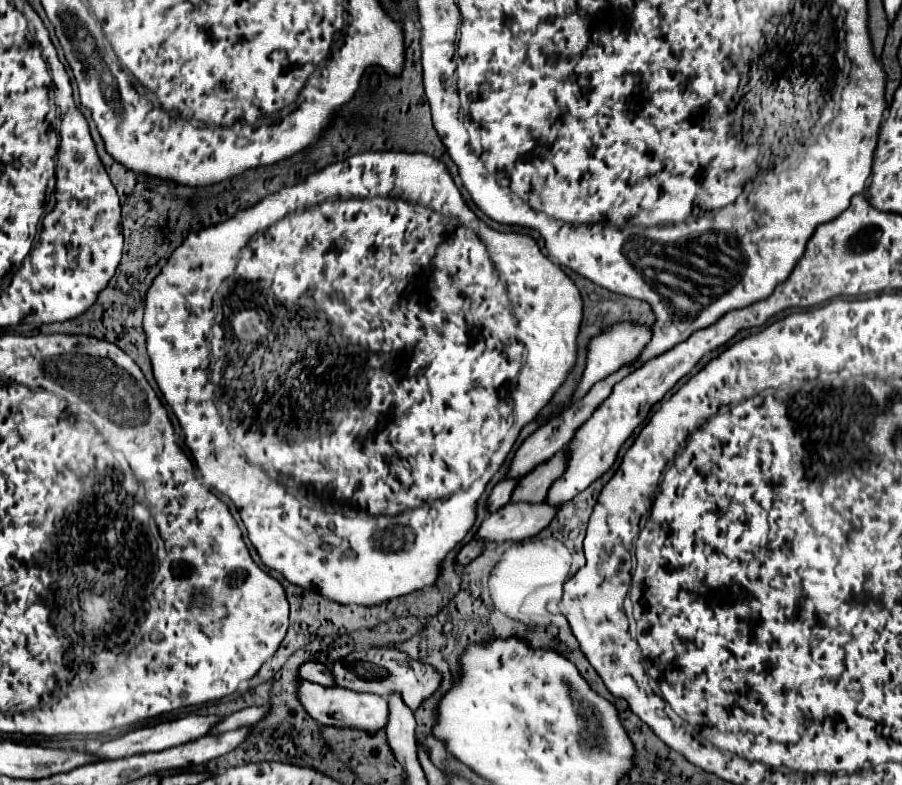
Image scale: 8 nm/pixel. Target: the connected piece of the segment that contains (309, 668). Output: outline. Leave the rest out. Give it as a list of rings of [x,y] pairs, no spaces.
[[[316,661],[304,663],[304,667],[300,667],[300,677],[306,679],[306,681],[312,681],[312,683],[320,683],[324,687],[336,685],[330,667],[324,665],[324,663],[316,663]]]

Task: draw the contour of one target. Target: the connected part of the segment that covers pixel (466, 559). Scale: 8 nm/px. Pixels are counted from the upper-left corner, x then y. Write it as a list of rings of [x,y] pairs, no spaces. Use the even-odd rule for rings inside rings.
[[[474,539],[474,541],[470,541],[468,545],[464,545],[462,547],[462,551],[458,553],[458,563],[462,563],[462,565],[468,565],[470,561],[474,561],[478,555],[482,555],[482,551],[484,551],[484,541],[480,541],[480,539]]]

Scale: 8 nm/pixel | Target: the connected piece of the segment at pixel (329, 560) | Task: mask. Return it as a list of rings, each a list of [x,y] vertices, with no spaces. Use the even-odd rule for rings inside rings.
[[[387,150],[364,151],[364,153],[358,153],[358,155],[344,159],[340,163],[328,165],[322,171],[308,175],[306,181],[296,183],[292,187],[284,187],[282,191],[268,195],[266,199],[262,199],[254,207],[238,211],[236,217],[232,217],[224,223],[190,233],[180,243],[180,247],[174,249],[168,263],[162,267],[160,275],[156,275],[156,279],[152,281],[152,285],[148,289],[142,329],[146,333],[146,349],[148,349],[148,355],[152,361],[154,379],[156,379],[166,403],[172,407],[174,415],[180,421],[180,427],[184,431],[184,443],[190,449],[198,471],[202,473],[204,485],[230,497],[234,501],[234,505],[238,509],[242,509],[240,517],[246,525],[248,537],[250,537],[252,545],[256,547],[260,559],[270,569],[280,571],[290,583],[294,583],[302,589],[310,589],[310,591],[316,589],[316,593],[332,599],[334,603],[372,607],[372,605],[382,605],[390,599],[396,599],[396,597],[410,595],[414,591],[424,591],[436,583],[436,579],[440,577],[440,569],[442,569],[446,555],[450,551],[454,551],[460,545],[460,541],[466,537],[466,533],[472,529],[472,525],[476,521],[478,499],[482,497],[492,475],[506,461],[506,455],[510,453],[520,429],[524,425],[528,425],[552,401],[554,393],[566,381],[568,371],[576,365],[576,355],[578,355],[576,339],[580,333],[580,323],[582,323],[580,291],[576,289],[572,279],[558,265],[554,265],[552,259],[542,255],[540,245],[534,237],[524,235],[524,233],[516,233],[516,231],[510,231],[510,233],[496,231],[496,229],[490,229],[486,223],[482,223],[472,213],[472,209],[466,205],[462,193],[458,191],[458,187],[454,185],[452,177],[446,169],[446,165],[442,161],[434,159],[432,155]],[[446,215],[462,217],[462,225],[468,229],[464,229],[454,217],[446,217]],[[518,335],[526,345],[524,367],[522,367],[522,341],[518,339]]]

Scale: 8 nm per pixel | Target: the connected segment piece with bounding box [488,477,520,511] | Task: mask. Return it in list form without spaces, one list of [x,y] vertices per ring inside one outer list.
[[[506,477],[504,481],[500,481],[500,483],[494,487],[494,491],[492,491],[490,499],[488,499],[490,511],[496,511],[496,507],[502,507],[504,503],[510,501],[512,491],[514,491],[514,487],[518,485],[518,481],[520,481],[520,477]]]

